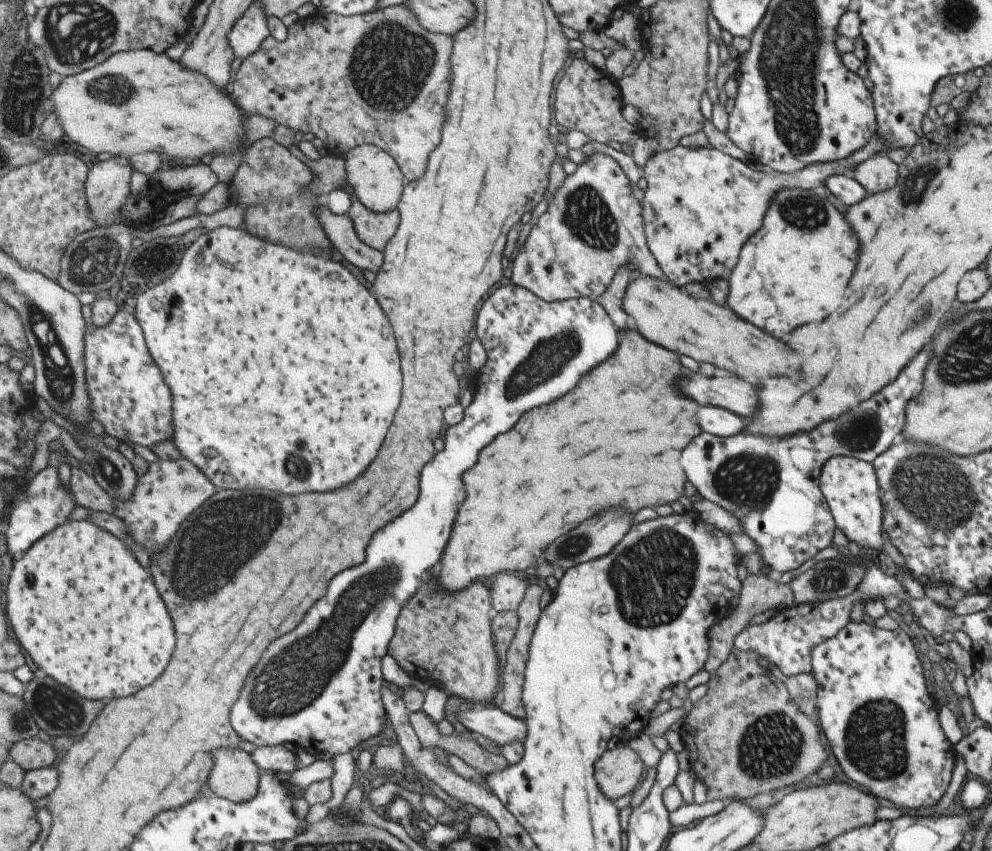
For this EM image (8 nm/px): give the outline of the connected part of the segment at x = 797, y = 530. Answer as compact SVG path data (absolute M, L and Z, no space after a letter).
M930 348L920 352L902 374L888 384L882 392L874 398L854 406L846 414L838 416L832 422L824 422L812 434L796 434L794 438L762 438L750 434L736 434L732 438L716 438L710 434L700 434L690 440L680 456L680 464L686 472L688 482L694 484L700 498L709 500L724 508L726 512L734 514L740 524L742 532L756 544L756 553L762 559L763 570L768 576L779 578L782 574L793 571L820 550L830 547L836 530L834 517L820 490L820 473L823 466L835 456L854 457L871 463L882 452L888 450L900 438L900 430L906 424L906 406L908 402L920 394L922 390L922 370L928 362Z

